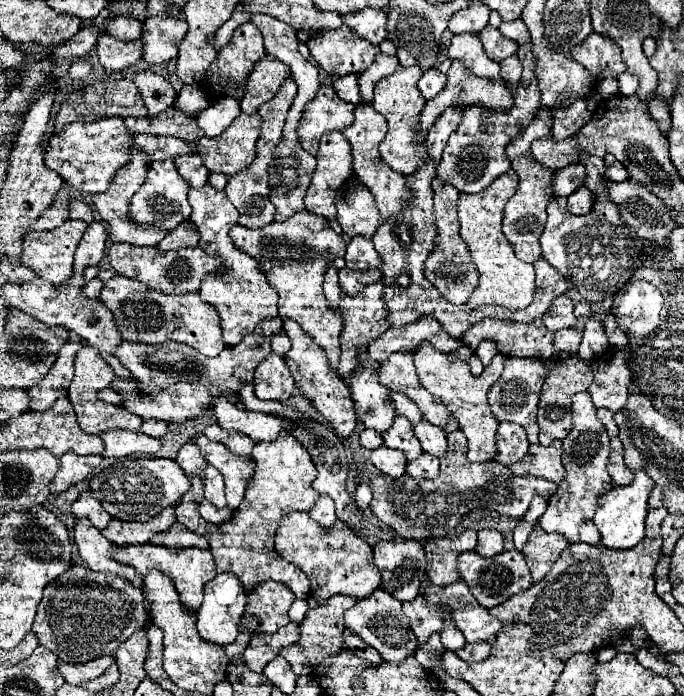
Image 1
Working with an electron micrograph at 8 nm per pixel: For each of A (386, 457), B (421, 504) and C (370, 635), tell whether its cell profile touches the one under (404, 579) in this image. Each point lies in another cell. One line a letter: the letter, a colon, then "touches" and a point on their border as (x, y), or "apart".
A: apart
B: touches (409, 539)
C: touches (390, 594)

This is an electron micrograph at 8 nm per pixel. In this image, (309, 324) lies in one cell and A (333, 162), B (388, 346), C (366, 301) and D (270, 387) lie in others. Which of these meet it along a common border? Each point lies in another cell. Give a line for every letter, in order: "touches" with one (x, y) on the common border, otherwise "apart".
A: touches (317, 214)
B: apart
C: touches (336, 310)
D: apart

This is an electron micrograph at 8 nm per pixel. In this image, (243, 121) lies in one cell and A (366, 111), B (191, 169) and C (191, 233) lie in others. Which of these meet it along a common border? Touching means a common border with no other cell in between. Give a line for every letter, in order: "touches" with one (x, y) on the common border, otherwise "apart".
A: apart
B: touches (202, 161)
C: apart

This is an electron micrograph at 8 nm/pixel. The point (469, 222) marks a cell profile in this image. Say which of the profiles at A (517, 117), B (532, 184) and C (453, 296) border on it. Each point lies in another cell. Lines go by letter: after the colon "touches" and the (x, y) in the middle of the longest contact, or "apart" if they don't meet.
A: touches (487, 186)
B: touches (502, 221)
C: touches (468, 248)

